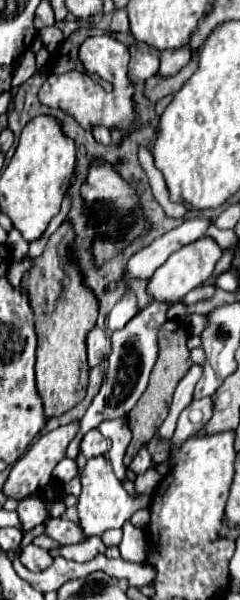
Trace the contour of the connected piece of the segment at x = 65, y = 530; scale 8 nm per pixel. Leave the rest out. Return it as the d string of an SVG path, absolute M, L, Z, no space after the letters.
M49 519L45 533L57 539L61 545L73 545L87 539L85 533L81 533L81 527L77 523L65 521L65 519Z

